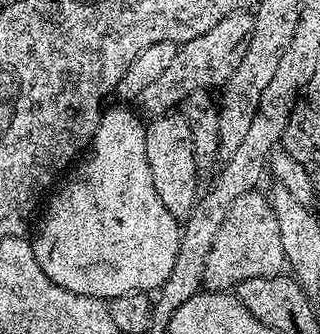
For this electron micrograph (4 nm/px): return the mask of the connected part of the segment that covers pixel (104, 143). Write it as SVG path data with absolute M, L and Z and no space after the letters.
M110 107L108 110L102 111L101 121L83 159L60 181L60 184L62 183L61 189L50 198L49 205L45 208L45 217L42 218L41 225L37 228L37 237L32 237L31 240L35 262L39 262L39 270L43 270L43 274L47 274L47 278L51 278L51 282L55 282L55 286L63 286L63 290L71 290L80 296L98 296L100 300L106 302L112 300L114 296L122 296L132 292L153 294L161 289L171 274L172 266L175 265L182 232L182 225L167 210L167 206L163 206L159 193L155 191L155 182L151 182L151 166L147 166L147 142L145 141L145 124L142 117L136 111L133 113L129 109L132 107L117 107L121 108L111 109L112 107Z

